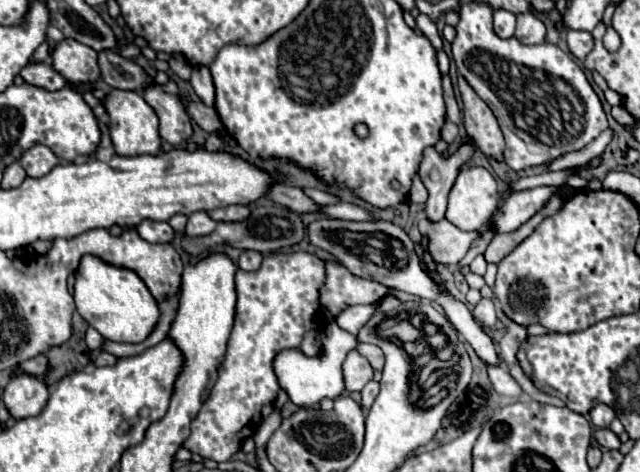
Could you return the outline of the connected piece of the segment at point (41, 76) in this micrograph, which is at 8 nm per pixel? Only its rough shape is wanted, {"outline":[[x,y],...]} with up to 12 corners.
{"outline":[[27,64],[21,76],[27,84],[61,90],[65,78],[47,64]]}

